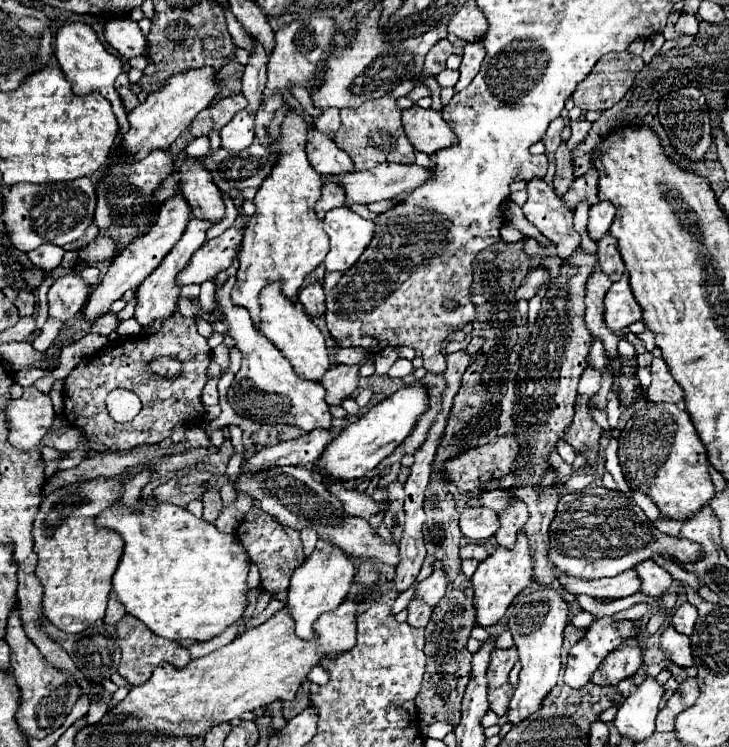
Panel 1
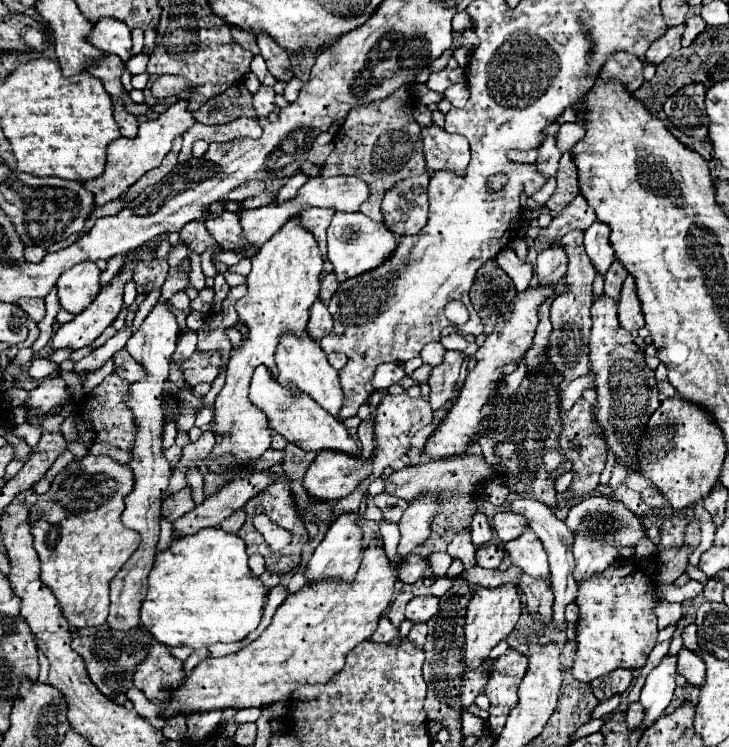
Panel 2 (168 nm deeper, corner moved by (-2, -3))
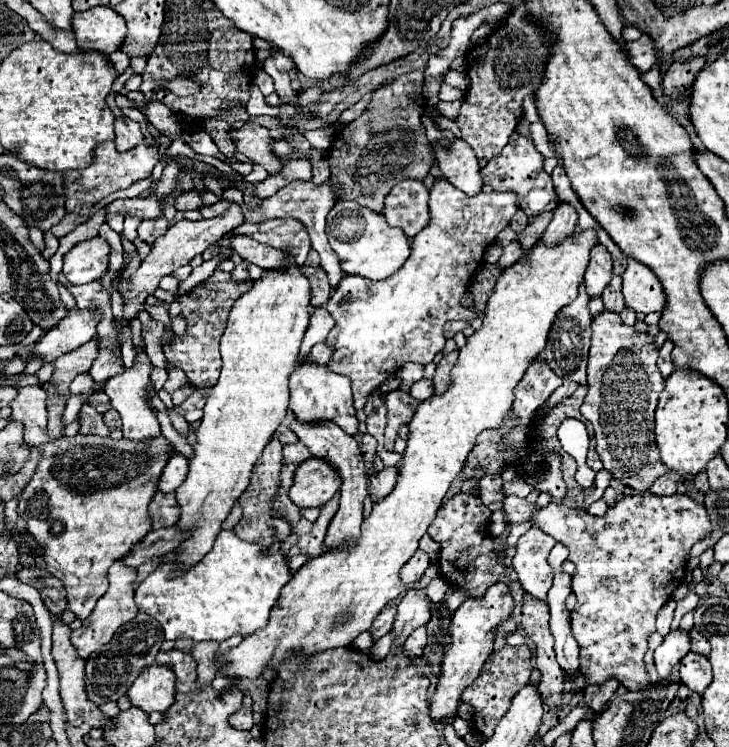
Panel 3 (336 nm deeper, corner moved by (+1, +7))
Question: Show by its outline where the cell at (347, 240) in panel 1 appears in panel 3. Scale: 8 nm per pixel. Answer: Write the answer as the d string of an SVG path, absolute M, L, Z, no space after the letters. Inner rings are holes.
M337 201L327 215L327 237L331 249L341 259L341 269L347 275L361 275L367 279L387 279L411 255L409 237L395 227L385 223L381 213L373 213L367 207L357 205L357 201Z

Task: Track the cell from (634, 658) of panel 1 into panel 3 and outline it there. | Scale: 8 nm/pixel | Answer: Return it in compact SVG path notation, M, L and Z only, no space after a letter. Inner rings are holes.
M611 679L607 683L603 683L601 687L599 685L587 685L583 689L583 697L585 697L585 705L593 711L593 713L599 713L613 697L613 693L617 691L619 687L619 681Z

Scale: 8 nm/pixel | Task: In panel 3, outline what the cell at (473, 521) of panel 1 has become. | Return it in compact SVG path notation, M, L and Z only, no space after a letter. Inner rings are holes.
M631 495L621 499L615 507L607 509L605 517L593 517L567 505L555 505L553 501L545 507L537 507L537 503L529 503L527 499L505 497L503 511L507 515L507 523L537 525L553 539L563 541L569 549L569 561L573 561L577 567L573 573L573 593L577 597L577 605L571 611L571 631L575 641L579 643L579 671L587 677L587 683L599 685L615 677L629 691L635 691L637 687L649 683L643 665L647 637L655 631L657 611L667 603L675 587L683 581L683 575L687 571L687 555L693 543L697 543L711 531L703 505L697 505L691 497L681 495Z

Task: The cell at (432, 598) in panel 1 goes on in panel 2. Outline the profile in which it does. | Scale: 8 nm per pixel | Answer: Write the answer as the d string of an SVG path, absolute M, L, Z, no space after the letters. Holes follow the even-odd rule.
M432 595L414 597L406 607L406 619L410 619L412 623L426 623L436 615L438 603L440 603L440 599L432 597Z

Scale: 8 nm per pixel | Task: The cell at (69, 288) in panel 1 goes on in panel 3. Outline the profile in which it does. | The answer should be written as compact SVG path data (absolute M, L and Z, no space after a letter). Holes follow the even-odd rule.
M101 237L77 243L63 257L63 275L69 285L85 285L107 271L109 245Z

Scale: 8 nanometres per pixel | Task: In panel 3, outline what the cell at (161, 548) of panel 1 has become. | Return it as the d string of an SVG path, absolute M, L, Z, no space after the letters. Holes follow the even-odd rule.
M223 529L217 535L217 545L213 545L213 551L209 551L197 565L183 569L183 573L171 577L177 567L173 565L173 561L163 561L161 565L157 565L157 569L149 573L145 581L139 583L135 591L135 603L141 613L147 613L159 621L159 625L163 627L165 639L175 641L175 639L187 637L193 641L207 641L207 639L225 641L235 633L251 635L257 629L265 627L265 623L269 621L271 607L277 603L277 597L283 585L289 583L291 579L291 571L281 551L265 557L259 553L261 553L261 547L257 543L241 541L233 531Z

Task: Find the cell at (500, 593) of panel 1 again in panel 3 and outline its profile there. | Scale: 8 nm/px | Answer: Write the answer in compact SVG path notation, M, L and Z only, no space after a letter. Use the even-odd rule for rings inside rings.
M497 581L491 585L483 597L467 597L461 607L453 613L453 621L449 627L451 633L451 645L445 651L443 657L443 671L435 689L435 697L431 701L431 717L435 719L445 719L453 711L457 711L461 693L465 687L469 687L481 673L485 661L493 653L493 641L497 635L497 627L507 621L513 615L515 601L509 591L509 587L503 581Z

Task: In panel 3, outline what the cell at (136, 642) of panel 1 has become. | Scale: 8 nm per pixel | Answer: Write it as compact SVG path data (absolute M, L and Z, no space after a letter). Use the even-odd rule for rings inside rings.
M153 663L141 671L127 691L131 705L147 709L147 713L165 713L175 699L175 671L169 665Z

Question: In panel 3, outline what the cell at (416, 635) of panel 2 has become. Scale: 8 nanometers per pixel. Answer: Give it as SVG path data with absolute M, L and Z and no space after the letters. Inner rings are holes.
M419 627L415 629L415 633L411 633L403 645L411 655L421 655L423 653L423 647L425 647L425 627Z

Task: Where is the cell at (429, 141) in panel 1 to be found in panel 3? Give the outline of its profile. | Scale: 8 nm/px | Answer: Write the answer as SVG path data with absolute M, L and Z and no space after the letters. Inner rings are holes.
M451 139L449 147L443 147L441 141L433 143L437 165L441 173L463 193L475 195L481 191L483 181L479 175L479 163L473 149L463 139Z

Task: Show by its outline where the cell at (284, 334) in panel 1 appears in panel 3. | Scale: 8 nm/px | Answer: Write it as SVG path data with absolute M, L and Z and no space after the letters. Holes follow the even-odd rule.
M309 357L303 361L297 361L293 373L289 375L289 409L301 419L301 421L333 421L337 423L345 433L357 435L357 417L353 409L353 395L351 395L351 381L343 375L333 373L327 365L317 365Z

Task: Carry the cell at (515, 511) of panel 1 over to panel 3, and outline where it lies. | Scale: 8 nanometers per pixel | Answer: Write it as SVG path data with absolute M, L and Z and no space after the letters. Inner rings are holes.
M531 527L523 537L519 537L513 557L513 571L519 575L521 587L537 599L547 599L547 591L553 581L551 567L547 563L547 555L555 539L541 531L539 527Z

